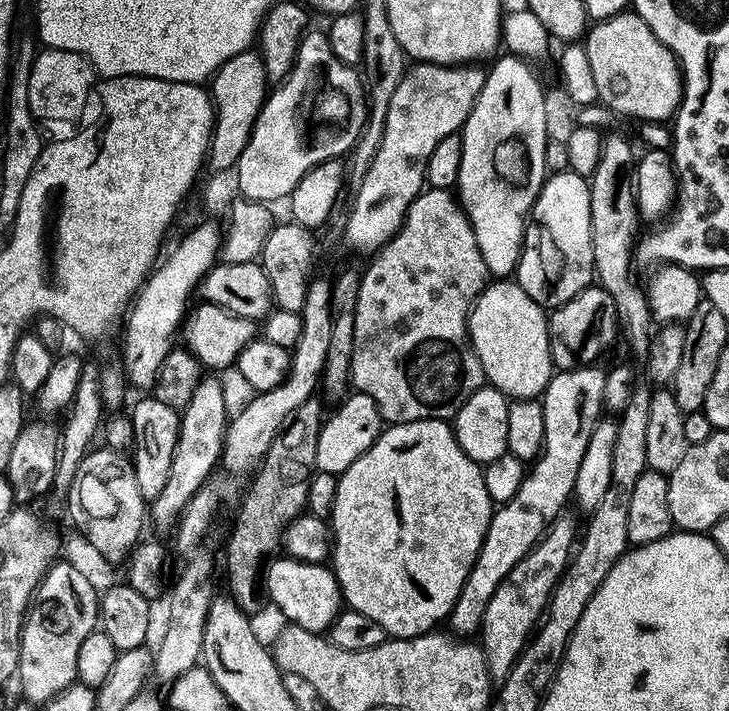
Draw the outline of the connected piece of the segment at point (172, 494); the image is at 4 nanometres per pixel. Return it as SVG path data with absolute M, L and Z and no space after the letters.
M208 377L201 381L194 398L182 414L182 428L179 444L171 466L169 478L165 482L160 496L151 501L149 521L162 529L171 530L183 516L193 498L208 484L214 468L221 463L225 446L229 414L226 406L226 394L223 386L216 380Z

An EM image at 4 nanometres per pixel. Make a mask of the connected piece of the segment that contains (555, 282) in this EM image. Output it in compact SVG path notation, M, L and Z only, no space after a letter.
M564 170L547 181L532 208L531 219L540 220L540 224L533 223L525 234L518 283L545 310L566 307L574 298L585 295L591 289L588 287L592 282L594 284L596 268L589 185L589 181L578 173Z

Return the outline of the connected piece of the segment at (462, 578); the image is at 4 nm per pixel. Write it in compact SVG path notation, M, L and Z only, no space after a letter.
M419 420L409 424L394 424L381 433L373 448L362 458L358 458L353 466L339 477L332 518L330 517L333 544L330 562L342 590L343 601L351 611L365 614L366 618L373 619L390 634L393 640L409 640L415 636L425 636L428 632L437 631L443 625L440 623L443 620L445 623L451 617L458 598L462 598L462 590L482 554L484 539L492 525L494 503L486 488L484 473L485 469L475 464L466 454L466 450L462 450L456 437L456 429L447 420Z

